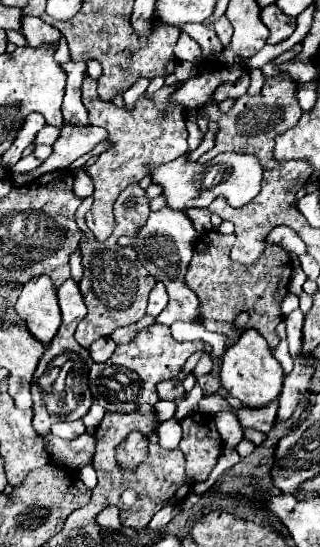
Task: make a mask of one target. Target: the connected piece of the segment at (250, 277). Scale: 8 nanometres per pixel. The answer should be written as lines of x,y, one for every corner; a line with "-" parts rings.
209,230
201,234
195,246
195,254
189,262
189,270
185,274
185,284
197,294
201,302
201,320
203,326
211,332
223,332
229,336
227,344
233,344
241,330
233,332
233,320
239,312
247,310
251,320
247,322
245,328
255,328
265,336
269,342
269,348
275,348
279,344
279,338
275,334
275,326
283,320
281,314
281,300
287,294
289,278
291,278
291,258
287,252
277,246
269,244
265,248
263,258
255,266
237,266
229,252
233,248
233,234
221,234
217,230

